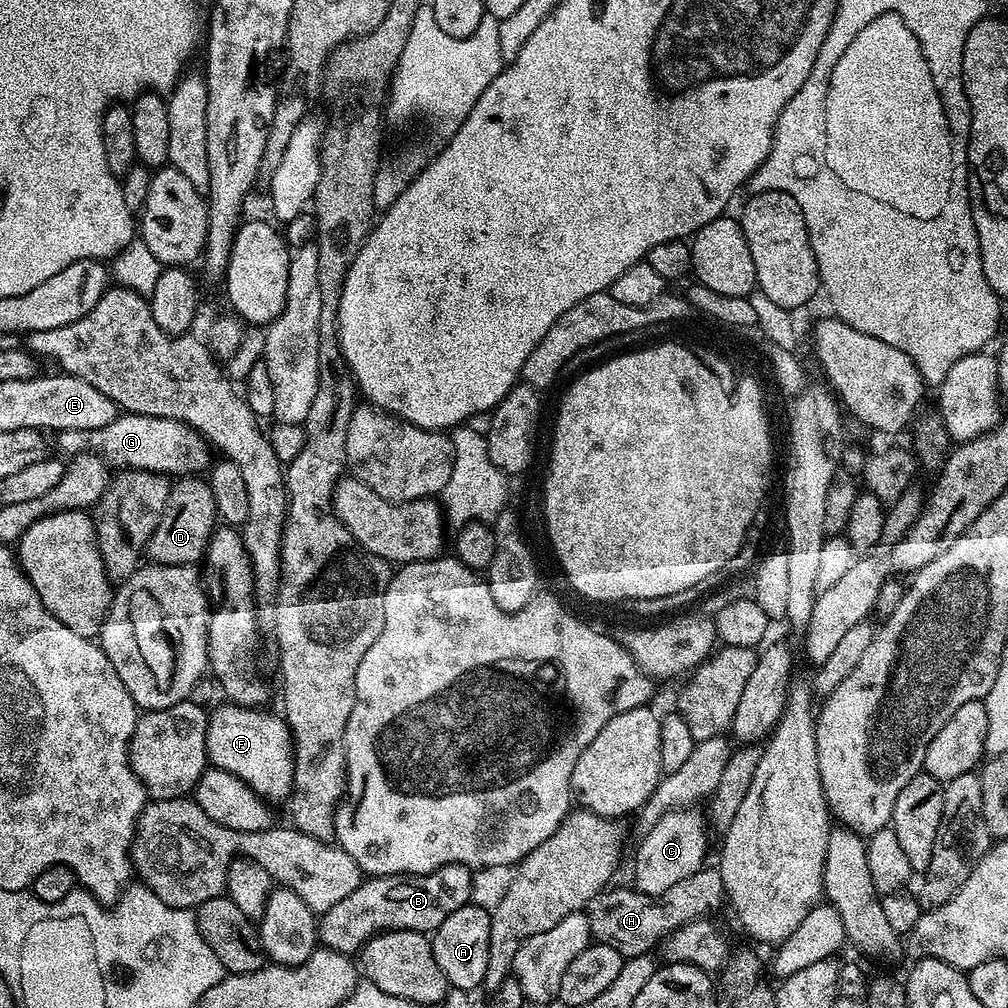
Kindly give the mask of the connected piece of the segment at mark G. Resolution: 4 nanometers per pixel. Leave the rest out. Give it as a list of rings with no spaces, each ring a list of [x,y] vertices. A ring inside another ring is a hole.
[[[133,412],[117,415],[110,426],[102,426],[98,430],[62,430],[55,433],[54,448],[55,451],[57,448],[58,451],[65,452],[60,454],[68,458],[80,453],[100,457],[112,470],[137,470],[157,474],[200,474],[214,460],[208,441],[184,421],[154,418]]]

